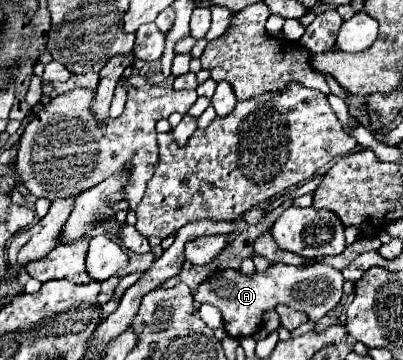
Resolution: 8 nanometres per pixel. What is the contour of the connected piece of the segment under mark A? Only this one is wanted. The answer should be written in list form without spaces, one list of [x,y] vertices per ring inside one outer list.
[[[273,263],[267,271],[255,271],[253,275],[245,275],[237,269],[221,269],[221,273],[207,277],[193,291],[193,299],[199,303],[209,303],[221,309],[225,331],[229,337],[249,337],[263,327],[263,315],[275,309],[279,303],[291,309],[307,313],[311,323],[317,323],[323,315],[327,315],[341,299],[343,291],[343,275],[341,271],[325,265],[311,267],[293,267],[285,263]]]

